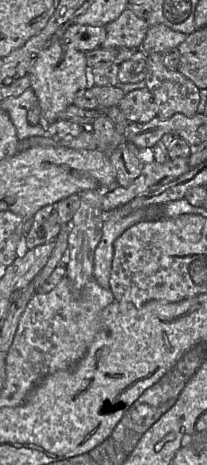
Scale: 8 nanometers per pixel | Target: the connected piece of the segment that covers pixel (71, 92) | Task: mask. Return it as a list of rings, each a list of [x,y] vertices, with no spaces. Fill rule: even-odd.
[[[63,37],[44,49],[27,74],[41,109],[40,124],[46,126],[58,120],[59,114],[74,104],[85,91],[94,86],[90,80],[85,53],[67,43]]]

